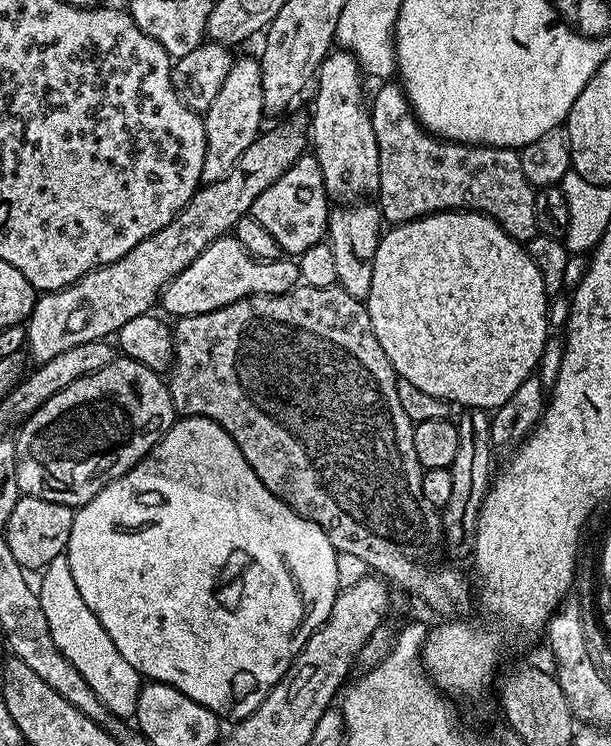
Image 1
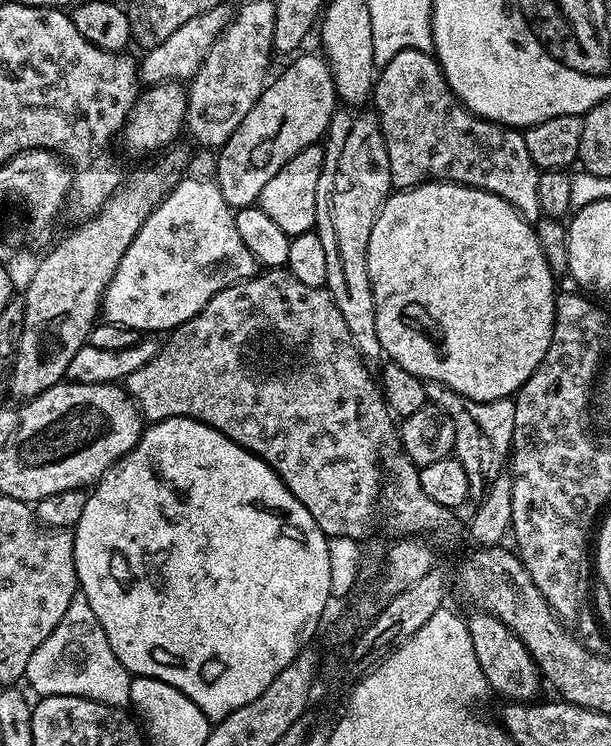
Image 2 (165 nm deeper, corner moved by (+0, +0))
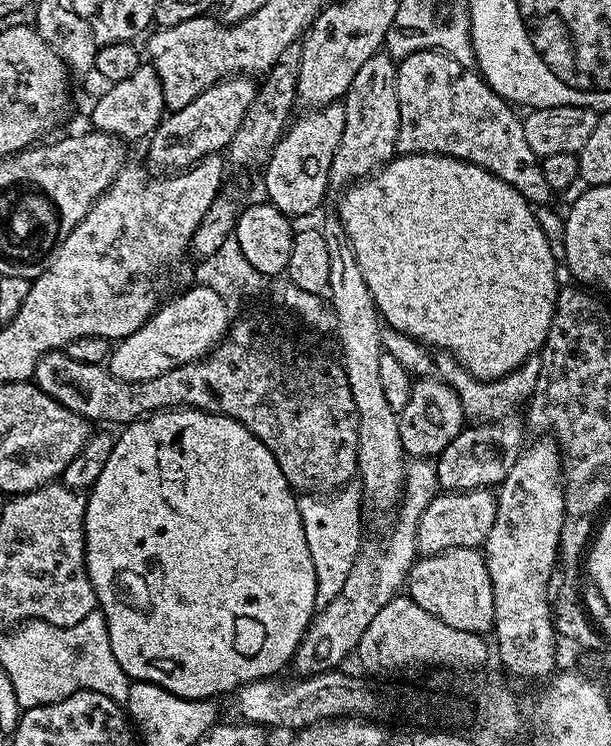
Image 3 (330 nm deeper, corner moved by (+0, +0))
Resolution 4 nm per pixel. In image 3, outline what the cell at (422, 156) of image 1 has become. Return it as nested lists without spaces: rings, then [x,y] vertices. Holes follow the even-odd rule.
[[[422,50],[403,57],[397,63],[396,77],[400,115],[396,146],[403,155],[434,154],[465,160],[474,166],[482,166],[490,174],[502,178],[502,182],[514,186],[514,190],[518,190],[518,194],[522,194],[522,198],[526,198],[533,206],[553,203],[554,193],[542,174],[541,157],[536,156],[526,143],[521,113],[516,113],[519,111],[503,100],[475,67],[458,62],[445,52]]]

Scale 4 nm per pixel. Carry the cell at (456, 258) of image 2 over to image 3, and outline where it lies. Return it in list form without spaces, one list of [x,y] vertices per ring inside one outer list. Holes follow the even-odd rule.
[[[414,154],[413,156],[397,155],[388,161],[375,174],[351,185],[343,193],[340,200],[339,223],[342,225],[343,235],[346,237],[347,247],[358,258],[358,266],[362,270],[362,278],[366,286],[370,286],[370,294],[380,311],[383,323],[407,336],[413,336],[437,350],[443,350],[456,357],[470,374],[480,380],[497,380],[499,376],[510,374],[520,364],[527,362],[530,357],[537,355],[543,348],[550,322],[554,318],[556,305],[556,261],[550,252],[547,238],[543,234],[542,226],[536,220],[533,205],[528,203],[514,186],[502,182],[494,174],[490,174],[482,166],[474,166],[465,160],[450,158],[449,156],[435,156],[434,154]]]

